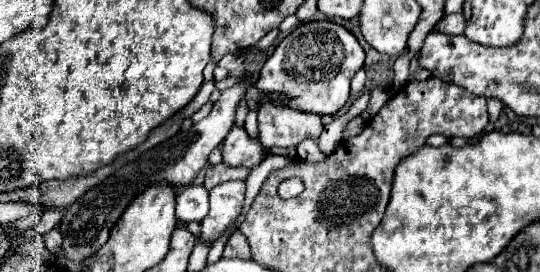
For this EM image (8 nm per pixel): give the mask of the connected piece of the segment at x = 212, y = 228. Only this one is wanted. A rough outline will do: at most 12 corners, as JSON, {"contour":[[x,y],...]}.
{"contour":[[245,180],[209,192],[201,238],[215,242],[243,208]]}

